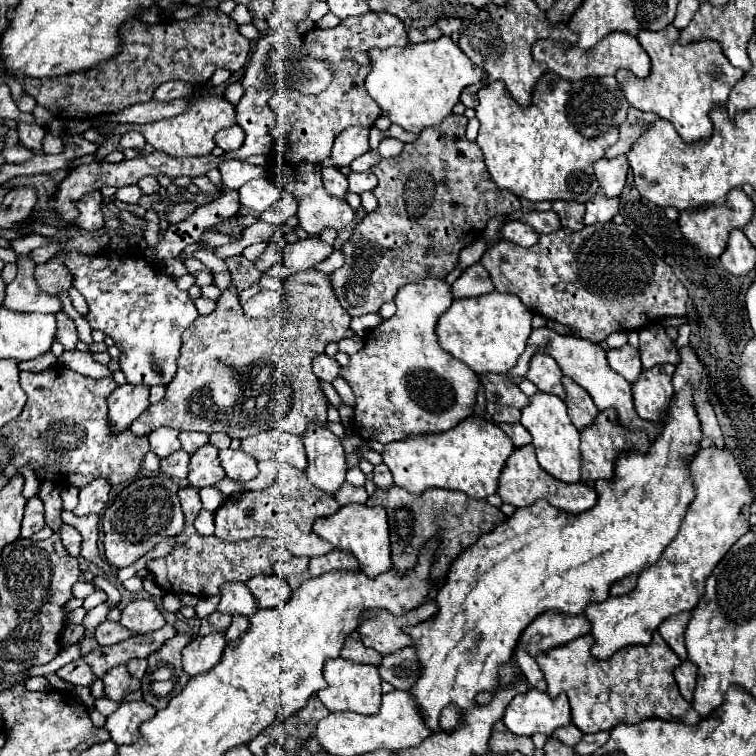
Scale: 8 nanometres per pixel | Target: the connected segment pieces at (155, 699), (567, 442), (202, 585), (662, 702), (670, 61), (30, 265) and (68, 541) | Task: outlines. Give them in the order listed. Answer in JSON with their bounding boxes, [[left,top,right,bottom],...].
[[141,633,191,709],[521,393,581,483],[147,487,291,597],[537,633,701,733],[615,25,743,143],[3,253,61,313],[61,525,81,557]]

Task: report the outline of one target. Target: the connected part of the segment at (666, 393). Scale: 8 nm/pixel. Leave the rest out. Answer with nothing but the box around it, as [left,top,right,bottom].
[631,363,675,421]

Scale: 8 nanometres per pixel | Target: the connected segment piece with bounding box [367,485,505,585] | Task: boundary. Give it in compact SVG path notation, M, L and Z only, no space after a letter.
M393 485L389 489L377 489L367 499L367 505L369 507L381 505L387 511L389 531L391 531L391 561L393 561L393 569L397 571L397 575L405 575L407 571L413 571L427 541L433 541L437 537L439 547L435 549L433 561L431 561L433 585L439 585L445 579L451 561L463 549L473 545L479 533L493 531L497 525L505 521L505 515L501 513L501 509L489 505L485 499L469 499L461 491L427 489L423 495L411 495Z

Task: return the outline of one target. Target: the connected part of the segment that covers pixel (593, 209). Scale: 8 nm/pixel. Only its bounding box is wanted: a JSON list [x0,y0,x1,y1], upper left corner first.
[583,193,619,225]

